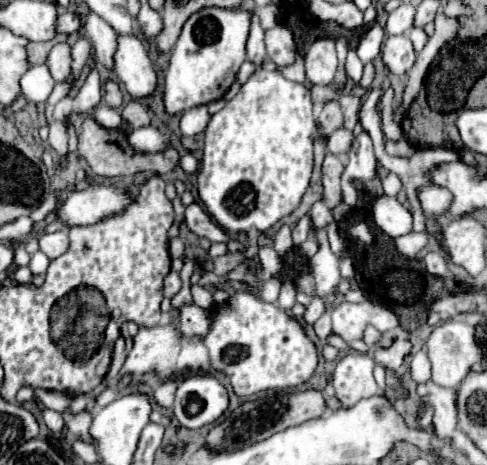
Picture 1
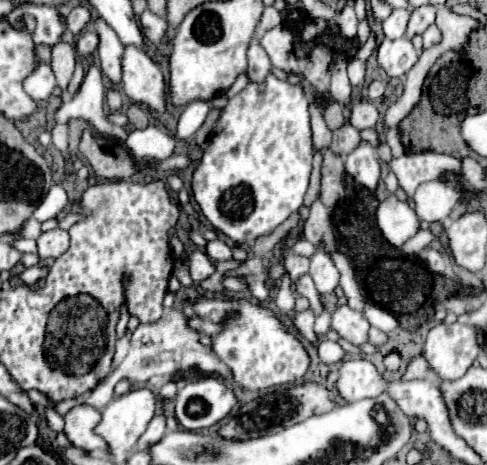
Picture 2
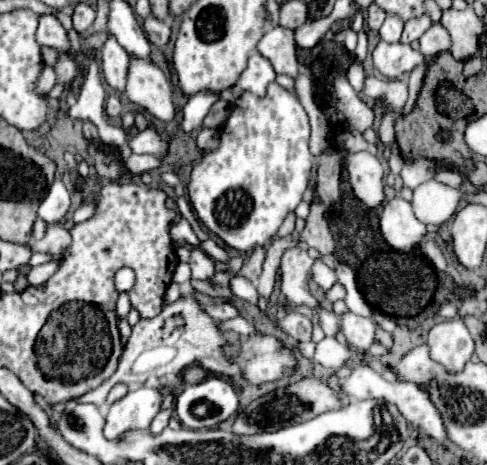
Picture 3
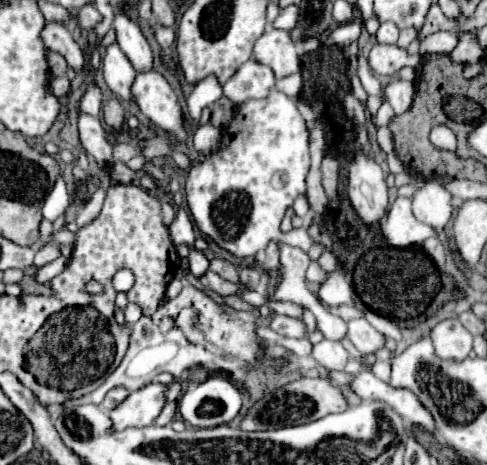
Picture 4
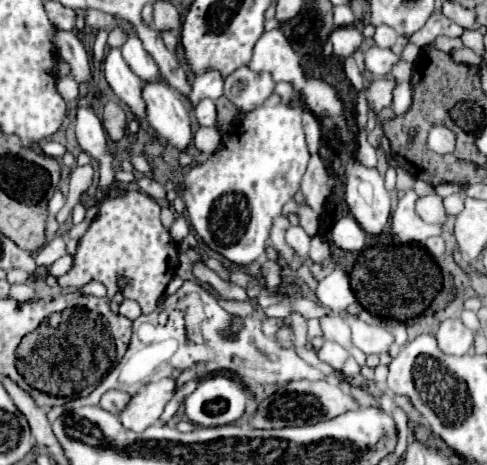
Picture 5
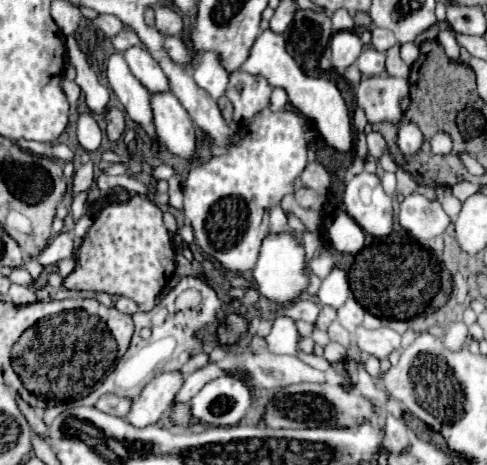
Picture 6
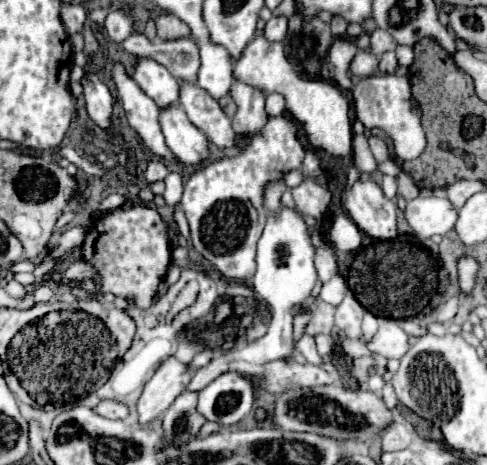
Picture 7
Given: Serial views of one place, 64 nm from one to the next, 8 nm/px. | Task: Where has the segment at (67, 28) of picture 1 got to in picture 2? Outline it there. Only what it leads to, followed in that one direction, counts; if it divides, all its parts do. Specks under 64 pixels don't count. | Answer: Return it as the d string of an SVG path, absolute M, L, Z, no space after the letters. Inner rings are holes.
M82 6L74 8L68 16L66 16L66 28L70 28L72 34L80 34L82 28L90 22L90 12Z

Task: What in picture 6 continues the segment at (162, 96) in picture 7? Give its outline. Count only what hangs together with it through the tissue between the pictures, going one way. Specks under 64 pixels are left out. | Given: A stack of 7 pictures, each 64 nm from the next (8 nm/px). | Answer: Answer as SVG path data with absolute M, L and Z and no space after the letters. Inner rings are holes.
M130 46L128 50L122 52L124 60L128 64L128 68L132 70L132 74L150 90L150 92L164 92L170 90L168 88L168 78L164 76L160 64L156 64L156 60L152 60L152 56L140 48L140 46Z

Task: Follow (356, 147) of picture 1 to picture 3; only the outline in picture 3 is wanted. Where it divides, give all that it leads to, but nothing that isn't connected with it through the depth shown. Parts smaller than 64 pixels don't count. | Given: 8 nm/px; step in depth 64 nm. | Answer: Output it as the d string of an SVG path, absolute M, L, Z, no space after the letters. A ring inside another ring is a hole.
M356 152L346 158L346 170L356 198L364 208L380 208L384 200L384 170L372 152Z

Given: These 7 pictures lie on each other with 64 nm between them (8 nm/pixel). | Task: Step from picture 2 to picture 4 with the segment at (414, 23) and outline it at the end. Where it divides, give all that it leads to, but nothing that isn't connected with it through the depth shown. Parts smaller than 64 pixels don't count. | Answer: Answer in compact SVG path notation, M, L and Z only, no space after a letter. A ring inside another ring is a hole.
M404 28L402 32L400 32L400 38L398 38L398 46L400 48L406 48L412 40L416 40L418 38L418 34L420 34L420 30L418 28Z

